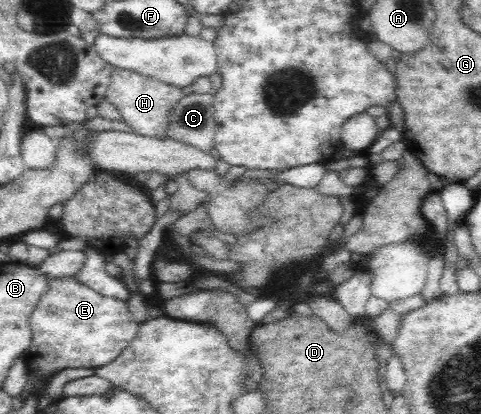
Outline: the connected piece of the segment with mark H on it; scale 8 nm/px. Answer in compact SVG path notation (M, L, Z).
M115 67L111 76L111 84L109 84L107 90L106 100L119 110L122 117L121 122L129 125L133 129L133 134L165 140L165 138L169 138L165 133L165 130L167 130L166 116L183 96L185 95L181 88L165 84L161 80L142 76L131 70Z

